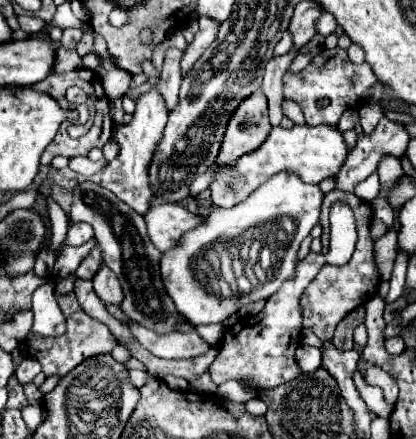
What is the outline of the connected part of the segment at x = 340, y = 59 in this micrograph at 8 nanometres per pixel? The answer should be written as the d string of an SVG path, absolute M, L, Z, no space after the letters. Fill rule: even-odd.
M323 48L317 56L311 58L309 66L303 68L301 72L285 72L283 74L283 96L287 100L293 100L301 106L305 120L309 126L317 124L331 124L337 126L341 114L353 104L363 104L365 102L365 92L377 82L377 76L371 72L369 64L353 64L347 56L347 50L343 48ZM319 98L329 98L331 104L327 108L317 108Z

